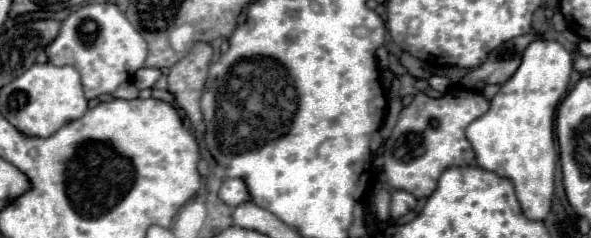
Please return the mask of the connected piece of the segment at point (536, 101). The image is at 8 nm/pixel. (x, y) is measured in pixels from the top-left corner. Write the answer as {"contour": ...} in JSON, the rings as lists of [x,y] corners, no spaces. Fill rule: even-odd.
{"contour":[[[536,38],[524,48],[522,62],[514,76],[510,76],[492,98],[490,110],[466,128],[466,138],[476,152],[478,166],[514,182],[522,212],[530,220],[544,220],[552,206],[554,170],[558,160],[554,144],[554,112],[568,92],[570,72],[570,52],[554,38]]]}

